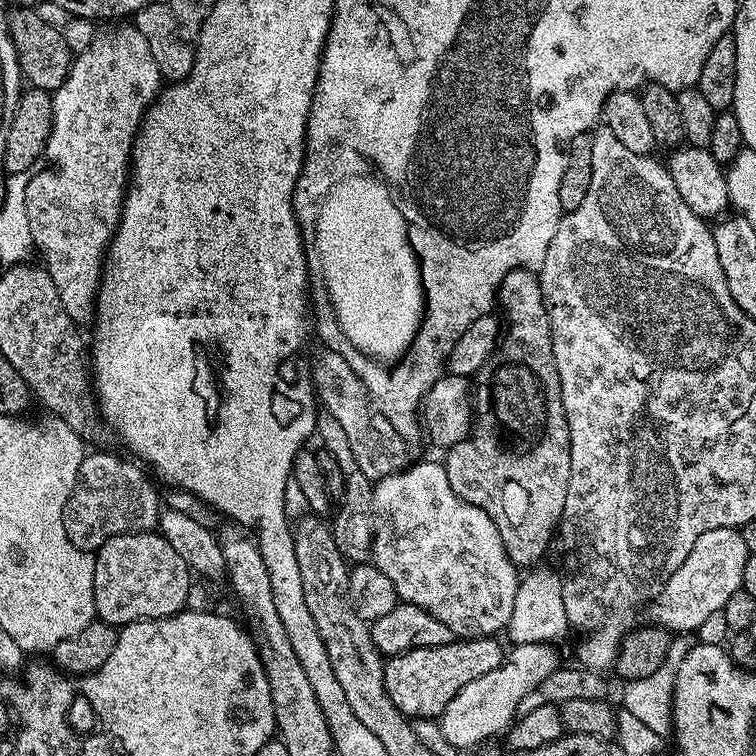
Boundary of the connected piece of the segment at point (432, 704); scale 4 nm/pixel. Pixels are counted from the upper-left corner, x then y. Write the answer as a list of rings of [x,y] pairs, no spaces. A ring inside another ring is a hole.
[[[456,638],[450,644],[412,648],[400,656],[391,657],[384,666],[386,694],[406,717],[439,717],[462,686],[474,682],[474,678],[482,678],[482,674],[490,674],[490,670],[503,664],[506,652],[500,649],[498,641],[496,638]]]

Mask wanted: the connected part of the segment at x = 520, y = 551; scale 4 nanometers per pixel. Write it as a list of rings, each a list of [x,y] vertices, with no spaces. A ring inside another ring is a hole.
[[[516,268],[506,274],[498,289],[498,304],[504,307],[502,320],[507,328],[492,357],[474,377],[472,430],[465,440],[447,449],[445,456],[448,457],[443,457],[442,463],[454,494],[467,504],[478,506],[492,519],[510,562],[517,569],[528,570],[541,563],[539,560],[543,558],[548,543],[551,540],[553,543],[560,527],[562,510],[566,506],[566,486],[572,477],[570,426],[562,404],[562,382],[554,362],[552,327],[542,298],[539,275],[527,268]]]

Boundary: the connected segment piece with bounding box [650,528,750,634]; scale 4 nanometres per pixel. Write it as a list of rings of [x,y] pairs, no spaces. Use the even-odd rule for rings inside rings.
[[[740,529],[706,530],[706,534],[694,542],[694,550],[690,550],[686,562],[674,570],[668,585],[652,601],[650,613],[656,619],[653,621],[673,634],[695,633],[710,614],[724,610],[730,594],[741,591],[742,570],[746,570],[749,555]]]

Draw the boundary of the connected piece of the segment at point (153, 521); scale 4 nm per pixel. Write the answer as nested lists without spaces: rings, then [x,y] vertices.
[[[89,451],[82,466],[78,466],[76,485],[64,511],[66,534],[78,550],[95,553],[110,538],[127,532],[150,532],[159,525],[161,497],[144,477],[145,469],[128,460],[112,452]]]

